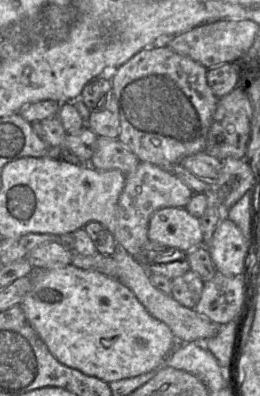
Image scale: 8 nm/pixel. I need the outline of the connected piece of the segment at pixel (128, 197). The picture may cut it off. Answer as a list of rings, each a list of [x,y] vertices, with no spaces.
[[[141,162],[135,172],[126,176],[125,185],[118,200],[116,225],[112,234],[118,247],[125,249],[142,265],[155,264],[155,262],[149,262],[146,257],[146,244],[151,242],[148,237],[151,216],[156,211],[167,207],[185,208],[193,194],[193,191],[176,176],[157,165]]]

